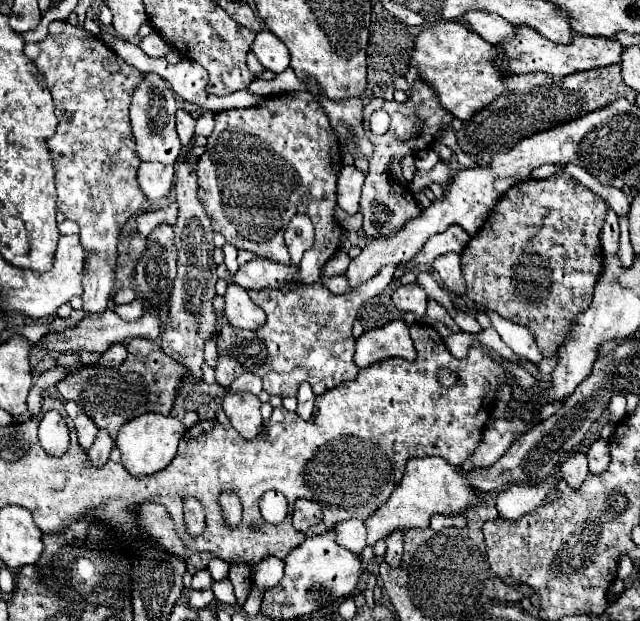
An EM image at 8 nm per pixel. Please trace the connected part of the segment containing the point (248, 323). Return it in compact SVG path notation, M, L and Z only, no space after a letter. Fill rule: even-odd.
M230 284L224 294L224 300L226 300L224 316L228 318L230 326L240 330L258 330L260 326L264 326L266 322L264 310L250 300L248 292L242 286Z

